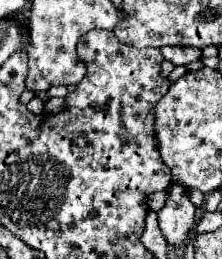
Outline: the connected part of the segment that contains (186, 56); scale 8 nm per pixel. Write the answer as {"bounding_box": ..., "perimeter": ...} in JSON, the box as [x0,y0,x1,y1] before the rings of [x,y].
{"bounding_box":[160,46,202,66],"perimeter":[[[166,46],[166,48],[160,48],[160,52],[162,52],[162,56],[166,60],[170,60],[176,66],[178,64],[186,66],[186,64],[202,58],[202,50],[200,48],[172,48],[172,46]]]}

